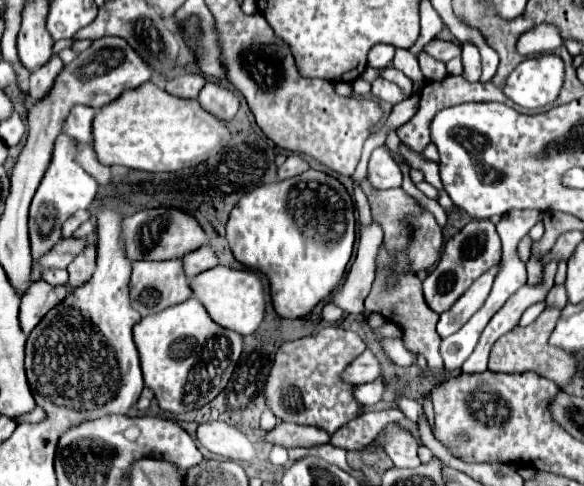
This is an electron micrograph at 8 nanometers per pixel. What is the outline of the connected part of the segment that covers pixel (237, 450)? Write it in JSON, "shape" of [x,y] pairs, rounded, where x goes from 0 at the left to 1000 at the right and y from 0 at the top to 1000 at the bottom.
{"shape":[[[378,864],[341,872],[337,905],[358,930],[402,951],[423,951],[437,942],[437,918],[426,909],[426,901],[402,877]]]}

